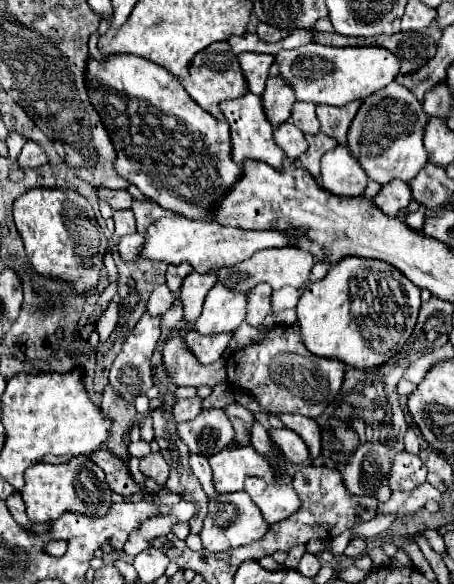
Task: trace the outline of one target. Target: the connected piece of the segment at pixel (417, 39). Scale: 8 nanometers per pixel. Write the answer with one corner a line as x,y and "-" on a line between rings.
314,31
314,33
316,33
316,43
322,43
322,45
384,47
400,59
400,73
404,75
420,69
430,57
434,57
434,51
436,51
436,43
420,31
400,31
394,35
378,35
378,37
344,37
338,33
320,33
320,31

